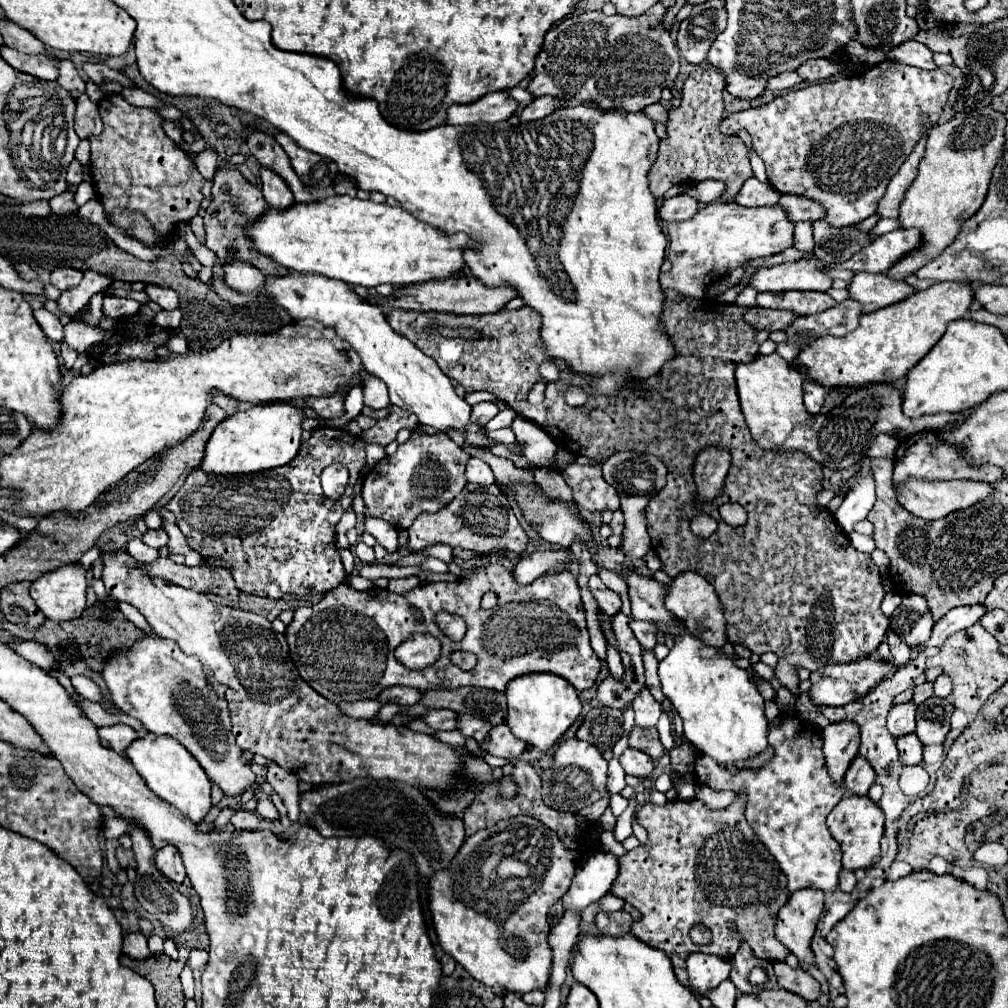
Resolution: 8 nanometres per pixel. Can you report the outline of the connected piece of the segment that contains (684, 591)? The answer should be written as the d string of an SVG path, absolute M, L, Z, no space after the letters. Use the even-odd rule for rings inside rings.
M684 572L674 578L666 596L666 608L678 618L696 618L700 622L708 620L712 628L712 646L722 648L728 642L724 608L718 600L714 586L694 572Z

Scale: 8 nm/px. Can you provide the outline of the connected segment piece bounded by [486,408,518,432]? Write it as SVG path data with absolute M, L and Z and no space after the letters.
M504 408L498 416L494 416L494 420L490 420L488 424L486 424L486 430L488 432L492 432L492 430L500 430L500 428L508 428L512 422L514 422L514 418L516 418L518 414L512 410L512 408Z

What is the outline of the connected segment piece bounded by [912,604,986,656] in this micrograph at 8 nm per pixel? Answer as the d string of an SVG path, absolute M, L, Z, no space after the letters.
M978 604L978 606L958 606L958 608L950 610L946 616L942 616L942 620L938 620L938 622L934 624L930 640L928 640L926 644L916 646L916 648L912 650L912 654L916 656L916 654L918 654L922 648L926 648L926 646L942 646L944 640L946 640L948 636L952 636L954 632L966 630L966 628L970 628L972 624L976 624L976 622L984 616L984 612L986 612L986 608L984 608L982 604Z

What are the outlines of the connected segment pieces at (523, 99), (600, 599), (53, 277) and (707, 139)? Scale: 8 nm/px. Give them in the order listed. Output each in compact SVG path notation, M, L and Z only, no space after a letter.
M515 86L514 88L509 89L507 92L511 98L514 98L520 102L522 107L529 105L534 99L526 89L523 89L519 86Z
M598 574L590 576L590 592L592 596L596 598L600 610L606 614L606 616L614 616L618 610L620 610L620 596L616 592L612 592L608 586L604 586L604 582L600 580Z
M55 268L50 275L50 282L62 292L74 288L80 280L82 280L82 272L74 268Z
M696 68L694 74L684 82L680 106L668 112L668 138L660 142L658 158L648 174L650 192L654 198L662 198L668 188L688 180L722 180L726 184L722 200L726 202L730 194L736 194L746 179L754 175L750 165L750 148L740 138L720 132L720 122L724 120L722 90L724 76L718 70Z

